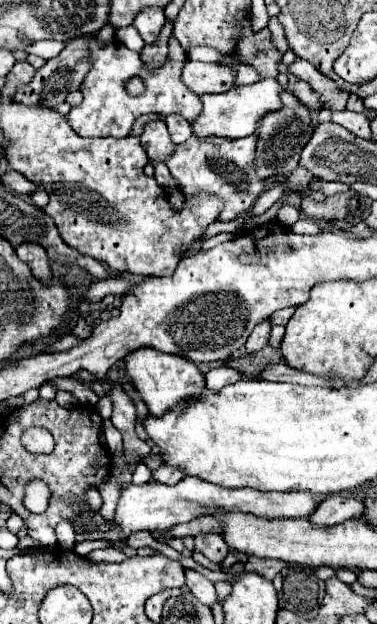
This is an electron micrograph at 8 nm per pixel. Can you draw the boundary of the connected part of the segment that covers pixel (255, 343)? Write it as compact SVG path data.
M270 320L258 322L258 324L254 326L254 330L252 330L252 334L248 336L248 340L246 340L246 346L244 346L244 348L246 348L248 352L252 352L252 350L260 350L262 346L266 346L268 336L270 336L270 328L272 328Z

